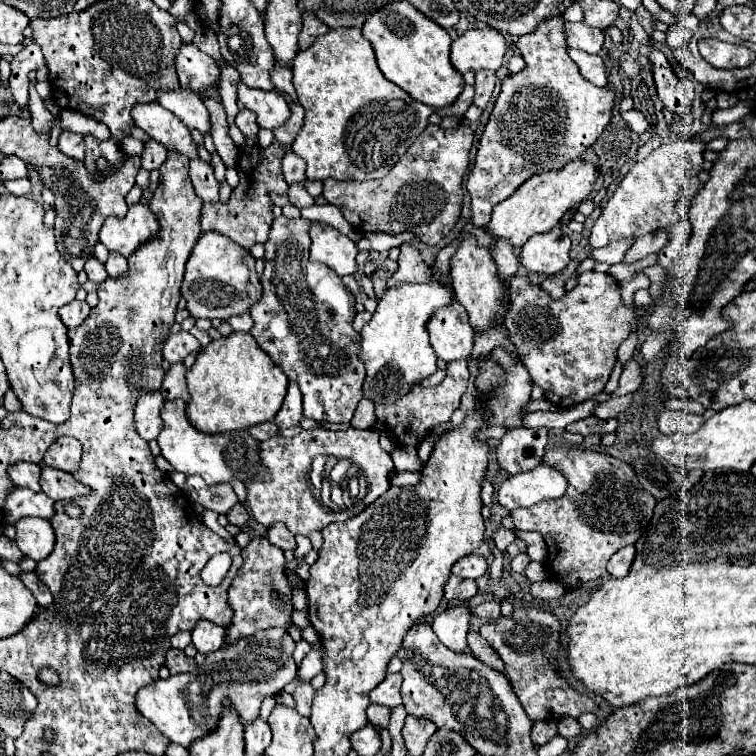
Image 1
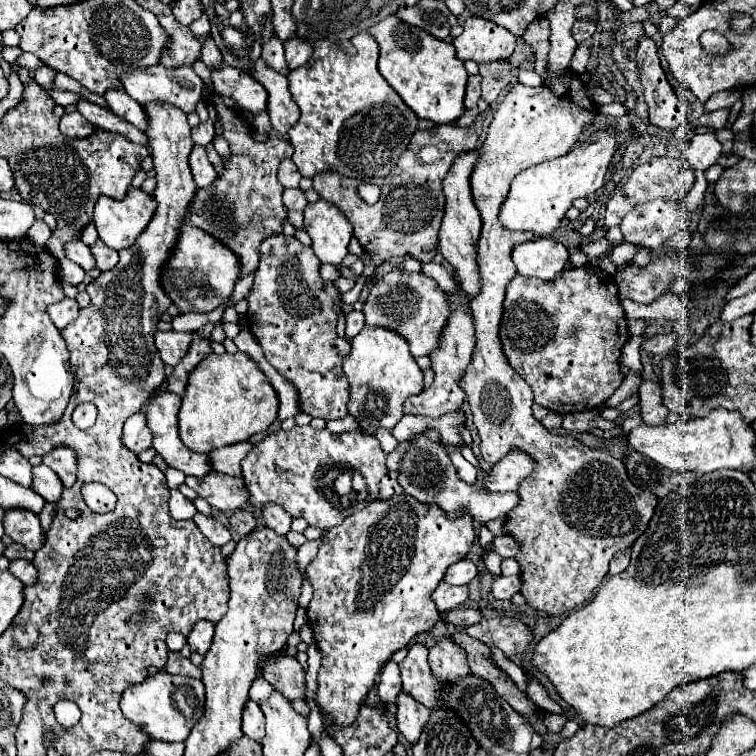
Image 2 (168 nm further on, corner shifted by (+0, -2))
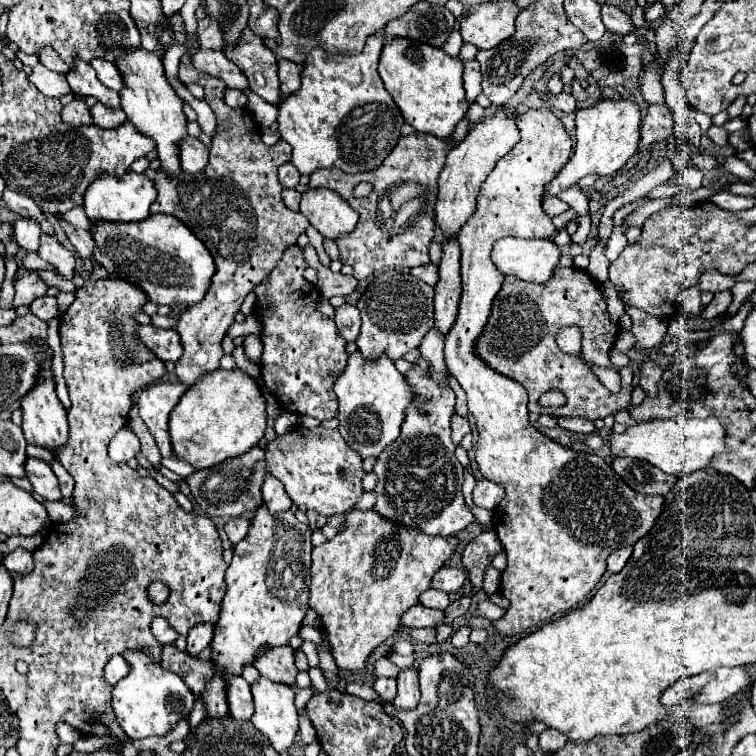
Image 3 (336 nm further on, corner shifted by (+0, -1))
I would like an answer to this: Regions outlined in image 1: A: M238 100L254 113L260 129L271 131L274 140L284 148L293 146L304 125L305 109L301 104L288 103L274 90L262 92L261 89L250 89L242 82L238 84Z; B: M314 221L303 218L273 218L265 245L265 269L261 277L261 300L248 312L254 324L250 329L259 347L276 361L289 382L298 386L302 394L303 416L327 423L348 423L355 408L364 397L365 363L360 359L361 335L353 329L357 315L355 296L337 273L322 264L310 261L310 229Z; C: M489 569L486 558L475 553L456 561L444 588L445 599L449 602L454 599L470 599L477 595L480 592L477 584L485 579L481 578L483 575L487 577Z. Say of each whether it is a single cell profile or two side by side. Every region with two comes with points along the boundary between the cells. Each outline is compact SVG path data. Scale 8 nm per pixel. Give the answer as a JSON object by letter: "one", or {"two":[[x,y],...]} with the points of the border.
{"A":{"two":[[290,103],[290,115],[288,118],[281,126],[271,131]]},"B":"one","C":{"two":[[452,574],[466,578],[479,581]]}}

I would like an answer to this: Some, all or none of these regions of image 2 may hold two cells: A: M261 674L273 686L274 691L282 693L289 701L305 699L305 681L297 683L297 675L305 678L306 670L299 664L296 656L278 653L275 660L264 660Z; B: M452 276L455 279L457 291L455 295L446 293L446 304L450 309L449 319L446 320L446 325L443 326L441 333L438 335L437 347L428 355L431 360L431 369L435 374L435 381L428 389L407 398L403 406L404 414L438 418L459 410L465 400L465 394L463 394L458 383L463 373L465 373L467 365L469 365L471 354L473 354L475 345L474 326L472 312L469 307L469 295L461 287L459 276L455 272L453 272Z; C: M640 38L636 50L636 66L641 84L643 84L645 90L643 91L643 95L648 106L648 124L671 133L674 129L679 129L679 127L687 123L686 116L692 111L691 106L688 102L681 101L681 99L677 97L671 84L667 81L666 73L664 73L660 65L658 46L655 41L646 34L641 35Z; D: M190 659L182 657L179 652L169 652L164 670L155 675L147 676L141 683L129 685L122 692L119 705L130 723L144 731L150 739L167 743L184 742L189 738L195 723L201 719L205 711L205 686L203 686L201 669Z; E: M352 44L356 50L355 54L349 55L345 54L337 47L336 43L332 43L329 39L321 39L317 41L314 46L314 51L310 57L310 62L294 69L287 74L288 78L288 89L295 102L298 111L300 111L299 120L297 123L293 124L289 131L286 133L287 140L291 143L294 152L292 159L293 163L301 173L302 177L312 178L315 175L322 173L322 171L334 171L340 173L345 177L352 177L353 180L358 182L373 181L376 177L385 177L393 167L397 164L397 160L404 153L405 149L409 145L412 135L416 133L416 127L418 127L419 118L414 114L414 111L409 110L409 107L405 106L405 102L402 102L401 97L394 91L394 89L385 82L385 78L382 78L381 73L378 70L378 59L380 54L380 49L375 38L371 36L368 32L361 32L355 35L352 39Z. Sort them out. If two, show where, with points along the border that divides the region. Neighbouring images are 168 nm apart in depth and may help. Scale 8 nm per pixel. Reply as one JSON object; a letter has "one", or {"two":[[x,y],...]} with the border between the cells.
{"A":"one","B":"one","C":"one","D":{"two":[[164,670],[182,675],[199,680]]},"E":"one"}

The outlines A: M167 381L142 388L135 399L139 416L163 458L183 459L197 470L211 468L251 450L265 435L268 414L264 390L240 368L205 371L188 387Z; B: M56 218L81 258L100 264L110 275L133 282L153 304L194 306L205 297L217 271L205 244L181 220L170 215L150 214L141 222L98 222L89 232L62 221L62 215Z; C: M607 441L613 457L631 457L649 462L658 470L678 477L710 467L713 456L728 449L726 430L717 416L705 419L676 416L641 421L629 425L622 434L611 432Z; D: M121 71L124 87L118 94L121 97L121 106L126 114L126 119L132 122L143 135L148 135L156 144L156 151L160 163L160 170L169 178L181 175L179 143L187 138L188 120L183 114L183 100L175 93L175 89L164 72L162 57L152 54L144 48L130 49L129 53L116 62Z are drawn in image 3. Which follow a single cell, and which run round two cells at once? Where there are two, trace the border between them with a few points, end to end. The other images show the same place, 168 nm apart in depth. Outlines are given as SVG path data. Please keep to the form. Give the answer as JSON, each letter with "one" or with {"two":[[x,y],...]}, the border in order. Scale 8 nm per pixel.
{"A":{"two":[[187,387],[168,415],[167,431],[170,437],[172,452],[176,456]]},"B":{"two":[[91,231],[90,233],[96,246],[93,251],[93,257],[98,263]]},"C":"one","D":"one"}

